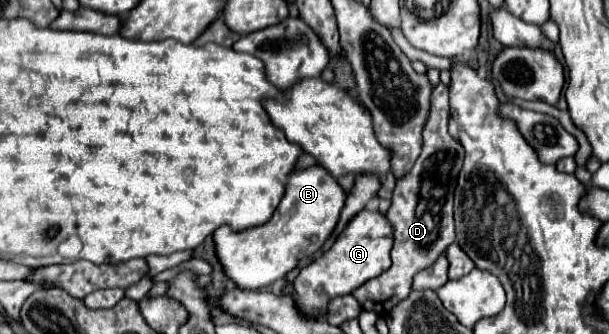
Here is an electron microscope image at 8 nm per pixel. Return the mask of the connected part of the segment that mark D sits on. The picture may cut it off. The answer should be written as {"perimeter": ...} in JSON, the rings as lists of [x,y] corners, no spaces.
{"perimeter":[[[439,84],[431,96],[431,114],[429,124],[423,132],[423,152],[417,158],[413,170],[405,180],[397,182],[393,192],[391,208],[387,210],[387,220],[393,226],[393,250],[391,250],[391,268],[371,278],[369,282],[355,288],[351,294],[359,300],[363,310],[377,312],[379,316],[389,314],[389,308],[397,300],[403,300],[411,292],[413,276],[433,264],[437,256],[453,242],[453,192],[457,186],[457,174],[463,166],[465,150],[463,146],[449,134],[449,86]]]}

